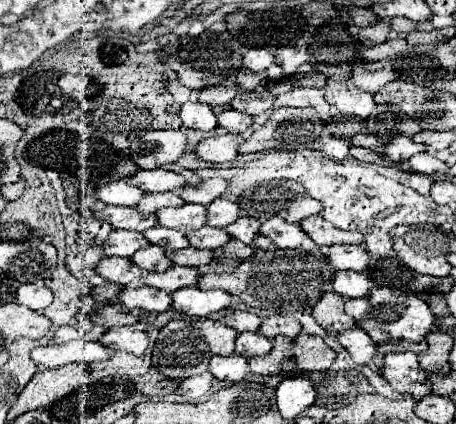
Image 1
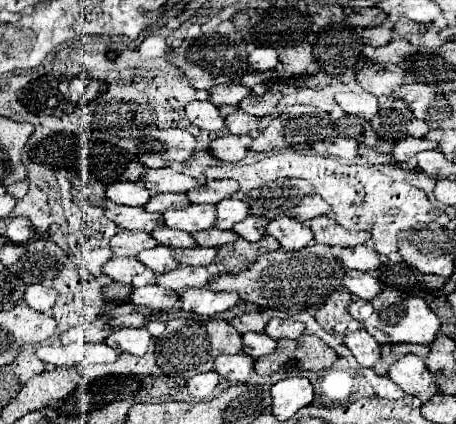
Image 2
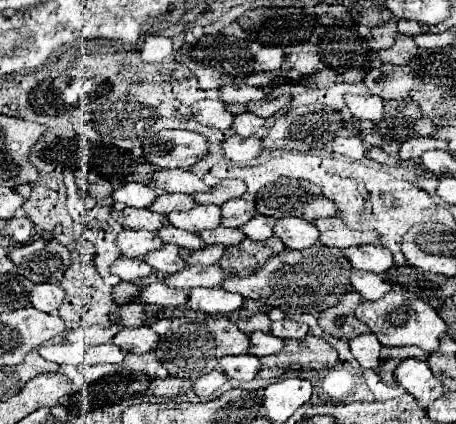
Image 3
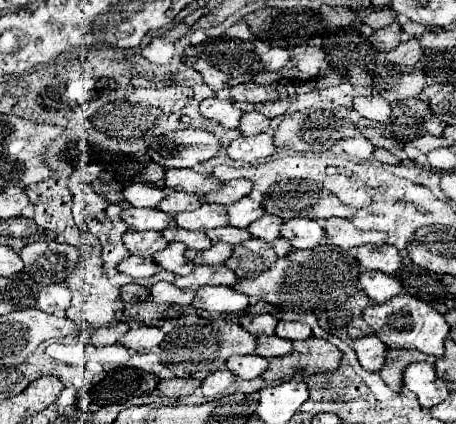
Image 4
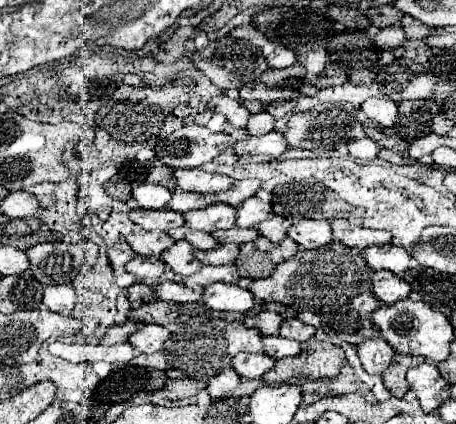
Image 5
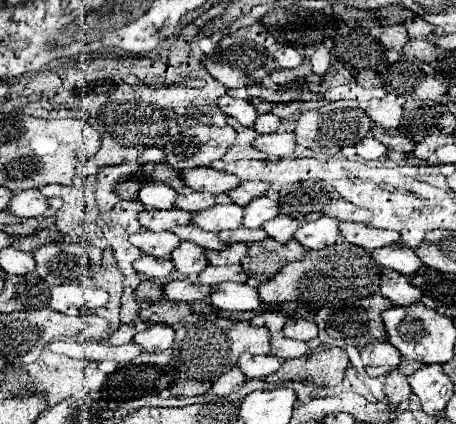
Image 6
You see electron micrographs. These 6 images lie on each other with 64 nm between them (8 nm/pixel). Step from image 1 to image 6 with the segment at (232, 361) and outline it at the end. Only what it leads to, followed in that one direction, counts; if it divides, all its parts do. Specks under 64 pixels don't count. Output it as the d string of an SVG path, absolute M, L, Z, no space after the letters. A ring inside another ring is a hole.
M244 352L238 358L238 368L244 372L246 378L264 378L280 368L282 360L276 356L254 356Z

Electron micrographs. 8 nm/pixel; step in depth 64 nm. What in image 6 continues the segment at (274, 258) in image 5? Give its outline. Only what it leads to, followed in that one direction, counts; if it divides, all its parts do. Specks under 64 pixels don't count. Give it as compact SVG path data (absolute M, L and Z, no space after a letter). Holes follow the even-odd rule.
M264 238L262 242L248 244L248 256L244 256L240 266L244 268L244 272L248 272L250 278L264 282L276 276L288 262L294 262L304 256L304 252L306 250L294 238L286 244L280 244L272 238Z

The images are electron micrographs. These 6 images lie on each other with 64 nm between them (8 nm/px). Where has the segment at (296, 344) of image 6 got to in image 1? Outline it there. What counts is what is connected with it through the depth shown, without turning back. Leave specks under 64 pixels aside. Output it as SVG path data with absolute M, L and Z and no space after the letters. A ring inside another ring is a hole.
M244 332L244 334L238 334L236 338L236 354L244 358L264 356L266 352L270 352L270 348L272 348L272 342L258 332Z

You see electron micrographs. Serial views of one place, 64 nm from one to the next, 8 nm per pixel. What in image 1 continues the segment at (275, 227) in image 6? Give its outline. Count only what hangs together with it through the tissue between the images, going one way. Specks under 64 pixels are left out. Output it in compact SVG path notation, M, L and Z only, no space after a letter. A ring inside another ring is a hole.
M238 218L236 222L228 224L226 232L232 238L236 238L236 240L240 240L244 244L250 244L252 238L258 234L258 228L260 228L260 222L256 218Z

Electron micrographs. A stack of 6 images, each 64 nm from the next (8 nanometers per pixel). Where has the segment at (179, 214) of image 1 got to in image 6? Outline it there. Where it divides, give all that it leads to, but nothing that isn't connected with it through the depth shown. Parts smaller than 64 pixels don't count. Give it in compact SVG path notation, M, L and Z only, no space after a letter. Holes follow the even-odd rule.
M222 202L204 212L192 214L192 224L202 230L208 230L208 232L234 230L234 228L242 226L242 214L244 214L242 206L236 206L232 202L226 202L226 204Z

